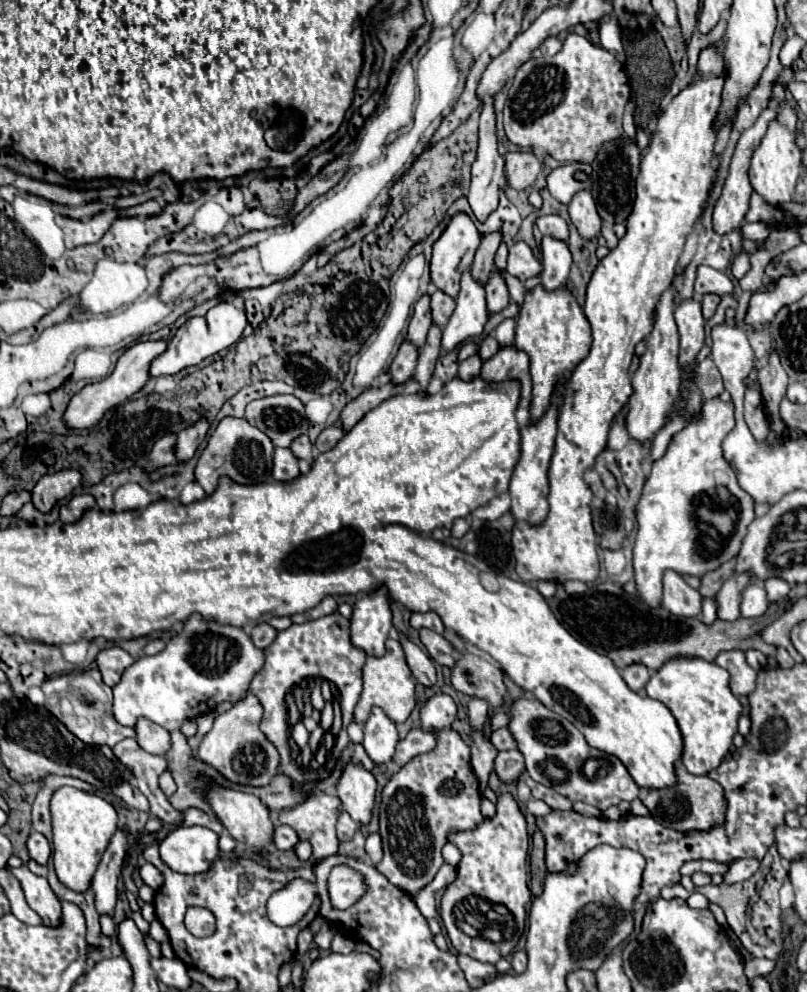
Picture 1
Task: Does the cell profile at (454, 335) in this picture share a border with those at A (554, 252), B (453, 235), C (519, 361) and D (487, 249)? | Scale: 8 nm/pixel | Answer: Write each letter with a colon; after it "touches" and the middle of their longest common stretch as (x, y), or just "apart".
A: apart
B: touches (458, 284)
C: apart
D: touches (473, 277)

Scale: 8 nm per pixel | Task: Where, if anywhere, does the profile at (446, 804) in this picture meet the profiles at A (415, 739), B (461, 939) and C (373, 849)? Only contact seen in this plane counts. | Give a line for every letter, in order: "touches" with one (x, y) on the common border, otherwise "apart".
A: touches (422, 753)
B: touches (463, 829)
C: touches (382, 848)

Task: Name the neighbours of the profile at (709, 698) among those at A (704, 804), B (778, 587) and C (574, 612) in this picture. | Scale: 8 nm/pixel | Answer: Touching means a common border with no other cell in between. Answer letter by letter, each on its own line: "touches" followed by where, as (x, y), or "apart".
A: touches (689, 771)
B: apart
C: touches (686, 656)

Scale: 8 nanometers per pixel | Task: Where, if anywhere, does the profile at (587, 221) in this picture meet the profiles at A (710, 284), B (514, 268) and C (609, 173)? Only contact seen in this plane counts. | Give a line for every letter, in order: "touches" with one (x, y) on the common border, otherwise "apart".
A: apart
B: apart
C: touches (596, 208)

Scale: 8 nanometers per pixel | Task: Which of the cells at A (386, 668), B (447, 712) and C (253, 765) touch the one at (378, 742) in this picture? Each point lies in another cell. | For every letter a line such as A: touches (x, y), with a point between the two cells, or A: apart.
A: touches (385, 715)
B: apart
C: apart

